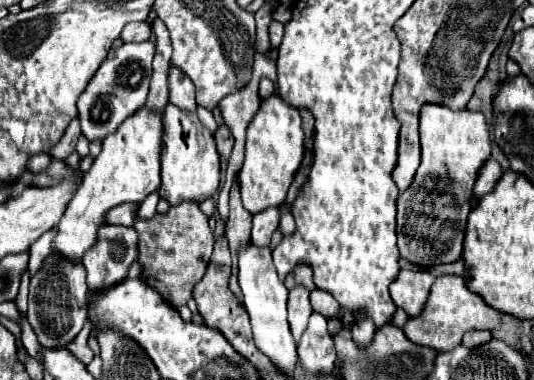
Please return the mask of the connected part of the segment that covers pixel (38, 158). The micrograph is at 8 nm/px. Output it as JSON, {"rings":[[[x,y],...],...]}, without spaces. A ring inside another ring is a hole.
{"rings":[[[41,152],[41,154],[31,156],[31,160],[29,160],[27,168],[29,168],[29,170],[33,170],[35,174],[39,174],[39,172],[43,172],[43,170],[45,170],[45,168],[47,168],[51,162],[53,162],[53,156],[49,156],[49,154]]]}

